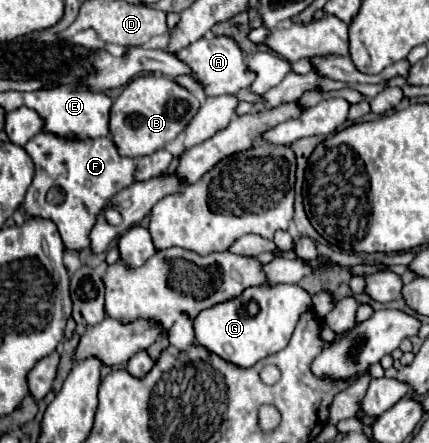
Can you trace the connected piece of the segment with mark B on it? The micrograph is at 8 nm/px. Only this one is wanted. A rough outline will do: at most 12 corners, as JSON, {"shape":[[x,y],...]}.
{"shape":[[138,76],[112,104],[122,156],[146,156],[192,122],[200,102],[174,78]]}

